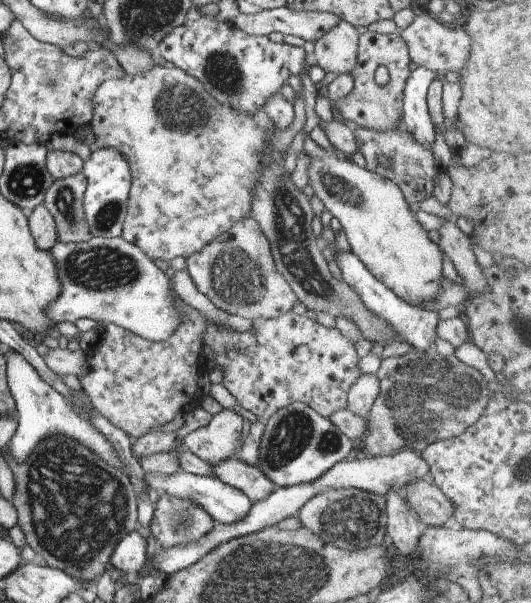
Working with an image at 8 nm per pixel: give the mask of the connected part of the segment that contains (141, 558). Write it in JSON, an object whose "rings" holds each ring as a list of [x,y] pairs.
{"rings":[[[136,530],[126,533],[117,542],[109,562],[123,574],[120,585],[126,582],[135,582],[142,564],[147,558],[147,541]]]}

